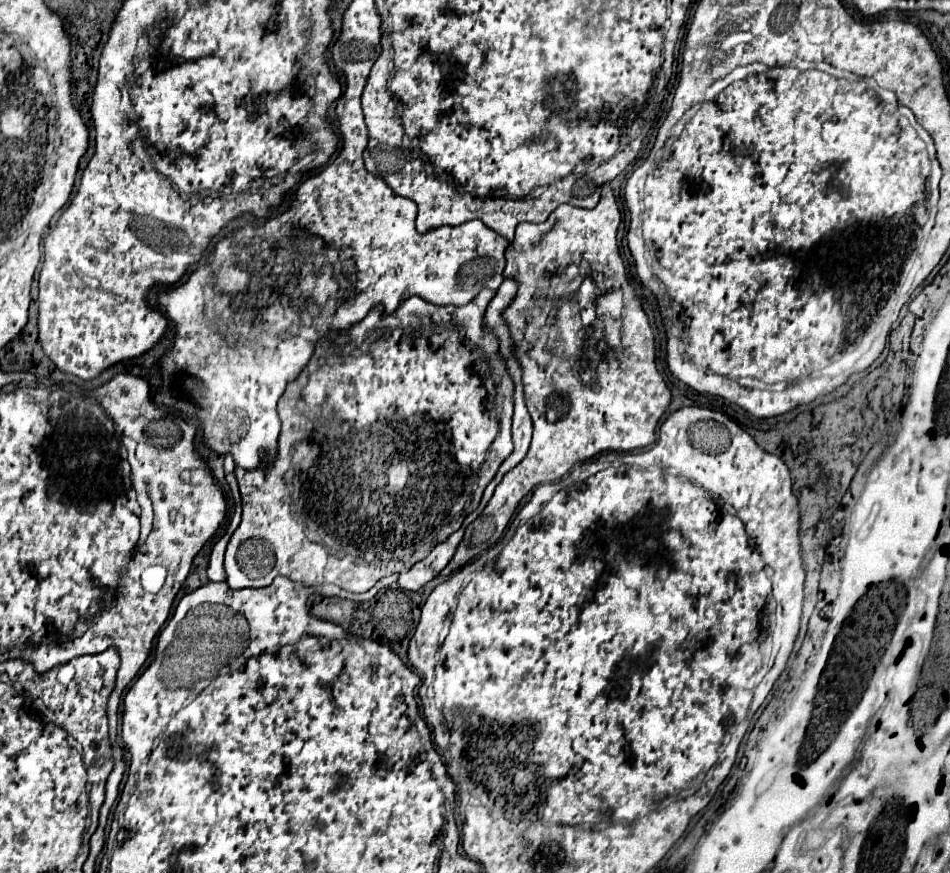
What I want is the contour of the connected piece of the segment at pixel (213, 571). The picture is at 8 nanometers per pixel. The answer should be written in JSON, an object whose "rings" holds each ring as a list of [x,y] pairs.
{"rings":[[[226,538],[220,540],[214,548],[212,548],[212,554],[210,554],[210,564],[208,564],[208,580],[210,582],[224,582],[226,580],[226,572],[224,572],[224,544],[226,544]]]}

